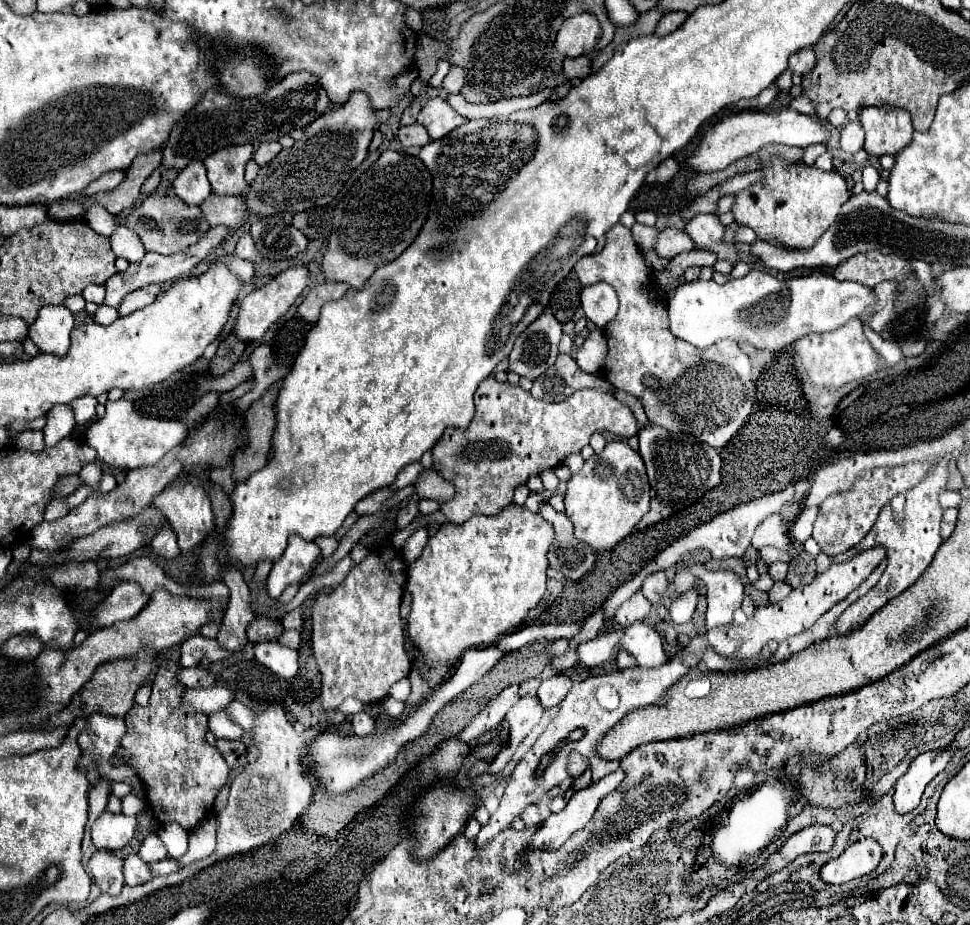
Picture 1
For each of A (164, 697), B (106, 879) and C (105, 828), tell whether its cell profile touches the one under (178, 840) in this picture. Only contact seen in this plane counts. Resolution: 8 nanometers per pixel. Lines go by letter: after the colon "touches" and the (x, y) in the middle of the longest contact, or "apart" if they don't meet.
A: touches (175, 822)
B: apart
C: apart

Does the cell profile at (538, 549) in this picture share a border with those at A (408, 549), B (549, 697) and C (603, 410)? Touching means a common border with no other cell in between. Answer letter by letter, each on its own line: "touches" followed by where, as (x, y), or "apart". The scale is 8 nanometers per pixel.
A: touches (420, 551)
B: apart
C: touches (480, 513)

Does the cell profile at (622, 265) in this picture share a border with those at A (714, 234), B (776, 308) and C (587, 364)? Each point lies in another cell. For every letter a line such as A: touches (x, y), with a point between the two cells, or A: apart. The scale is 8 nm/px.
A: apart
B: touches (691, 342)
C: touches (606, 350)

